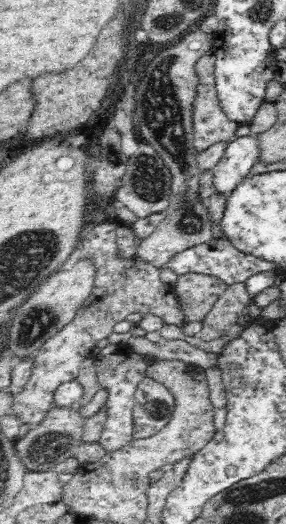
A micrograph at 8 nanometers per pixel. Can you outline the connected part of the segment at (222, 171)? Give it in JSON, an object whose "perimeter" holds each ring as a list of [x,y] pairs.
{"perimeter":[[[241,137],[239,141],[230,143],[211,171],[214,193],[220,197],[229,197],[239,183],[250,176],[257,157],[260,157],[257,137]]]}

